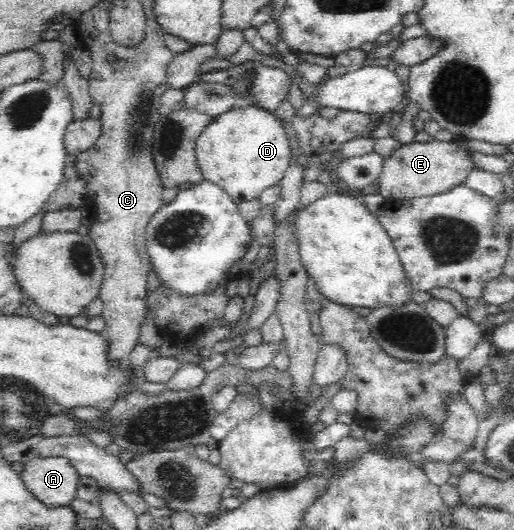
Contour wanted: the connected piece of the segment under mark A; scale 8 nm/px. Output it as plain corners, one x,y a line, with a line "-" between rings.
66,457
32,458
24,463
21,478
30,493
48,507
70,507
80,474

